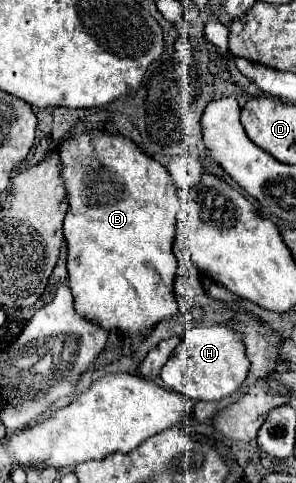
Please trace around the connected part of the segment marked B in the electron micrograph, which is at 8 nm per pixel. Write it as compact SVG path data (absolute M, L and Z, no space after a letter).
M89 131L81 137L73 137L69 143L63 143L61 147L61 175L65 181L65 189L67 189L67 201L69 201L69 211L65 215L65 241L67 241L67 283L69 289L73 293L73 303L75 303L75 311L83 317L89 319L91 323L101 323L101 327L105 327L107 333L123 333L123 335L139 335L145 331L155 329L161 321L167 321L171 317L175 317L179 313L179 305L177 305L177 297L175 297L175 273L177 273L177 261L175 255L171 251L173 247L173 237L175 237L175 223L177 223L177 211L181 207L181 197L177 195L175 183L171 179L171 175L167 173L167 169L147 157L133 141L121 137L121 135L109 135L109 133L99 133L99 131Z

